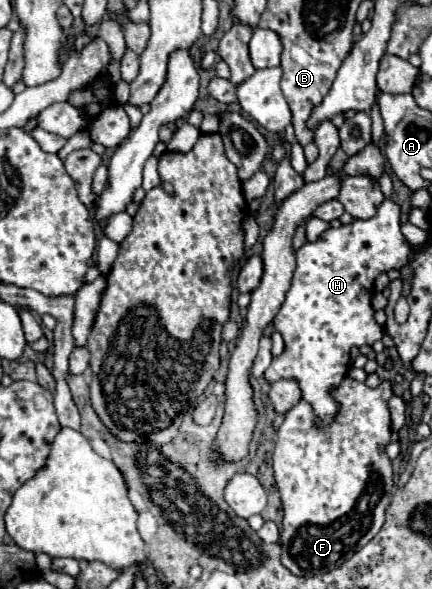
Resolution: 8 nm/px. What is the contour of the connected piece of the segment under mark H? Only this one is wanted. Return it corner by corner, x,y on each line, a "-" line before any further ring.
384,200
376,214
368,220
354,218
350,224
342,224
340,228
328,228
316,242
306,242
300,250
296,250
296,270
292,278
292,286
286,292
286,300
282,302
280,312
274,318
274,328
284,338
284,352
280,358
274,358
270,368
264,372
266,380
276,382
282,378
294,378
302,388
302,398
312,404
318,424
326,424
338,412
336,400
330,396
330,388
338,386
348,372
350,348
352,346
370,346
382,338
384,328
374,320
374,310
362,306
362,290
372,292
376,276
388,270
400,270
408,262
410,244
400,232
400,206
392,200

